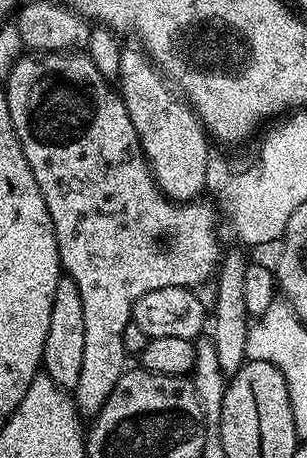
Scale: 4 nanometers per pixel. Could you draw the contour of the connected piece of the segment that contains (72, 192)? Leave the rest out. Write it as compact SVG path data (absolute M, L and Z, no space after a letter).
M81 49L61 51L61 57L57 58L55 69L55 119L61 119L61 129L55 131L55 145L61 147L21 147L23 157L27 157L27 165L31 165L31 173L35 173L35 185L39 185L39 193L43 193L43 201L47 205L47 213L51 213L51 221L55 229L55 241L61 258L61 270L71 281L75 281L75 287L79 289L79 298L83 301L83 370L79 373L79 385L75 392L77 410L85 417L96 417L103 409L111 389L119 381L119 377L127 370L127 354L124 349L124 329L133 318L133 306L143 293L151 293L155 289L167 289L168 287L200 288L200 283L205 283L214 278L219 270L219 264L223 258L221 243L217 240L217 215L209 203L202 201L190 201L187 203L175 203L168 199L159 189L159 185L153 179L153 173L149 169L149 163L145 160L145 154L141 143L135 143L135 129L131 129L131 117L127 113L127 105L115 90L114 84L105 78L103 73L95 65L95 61Z

